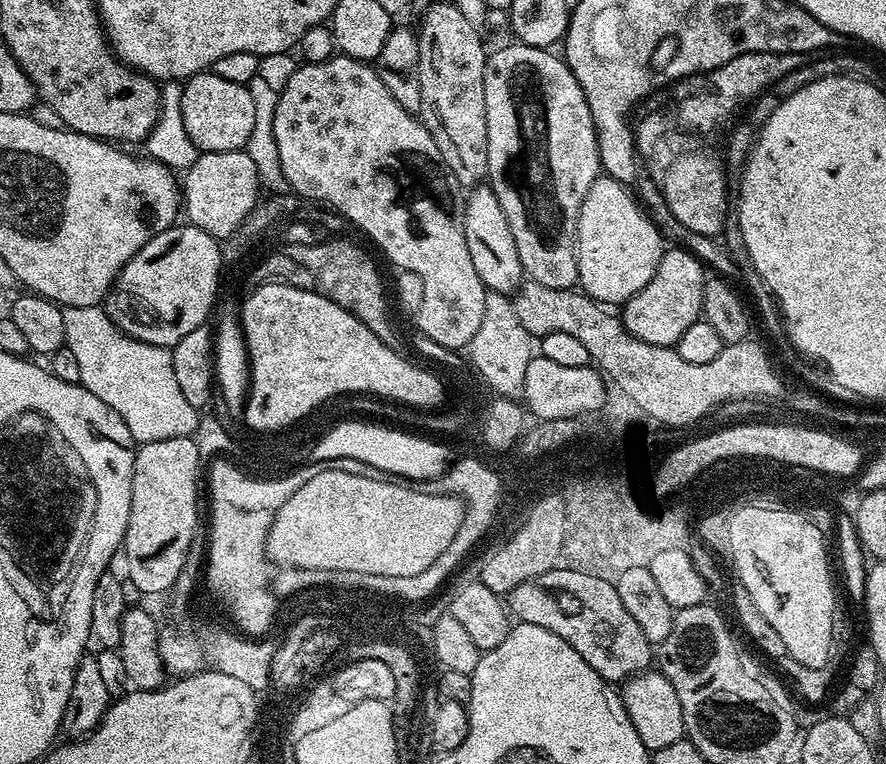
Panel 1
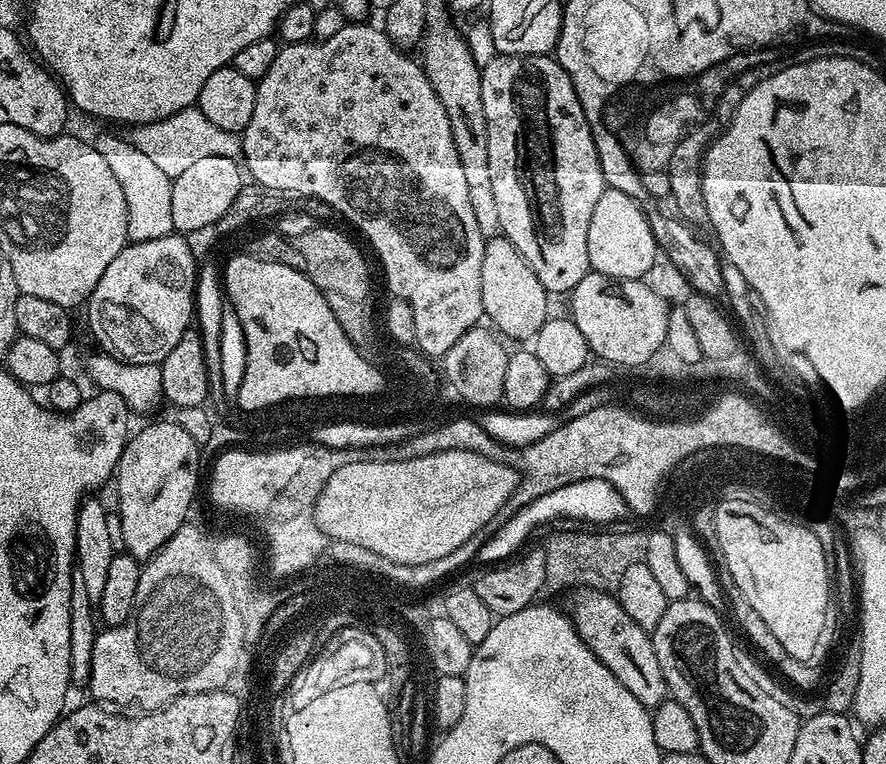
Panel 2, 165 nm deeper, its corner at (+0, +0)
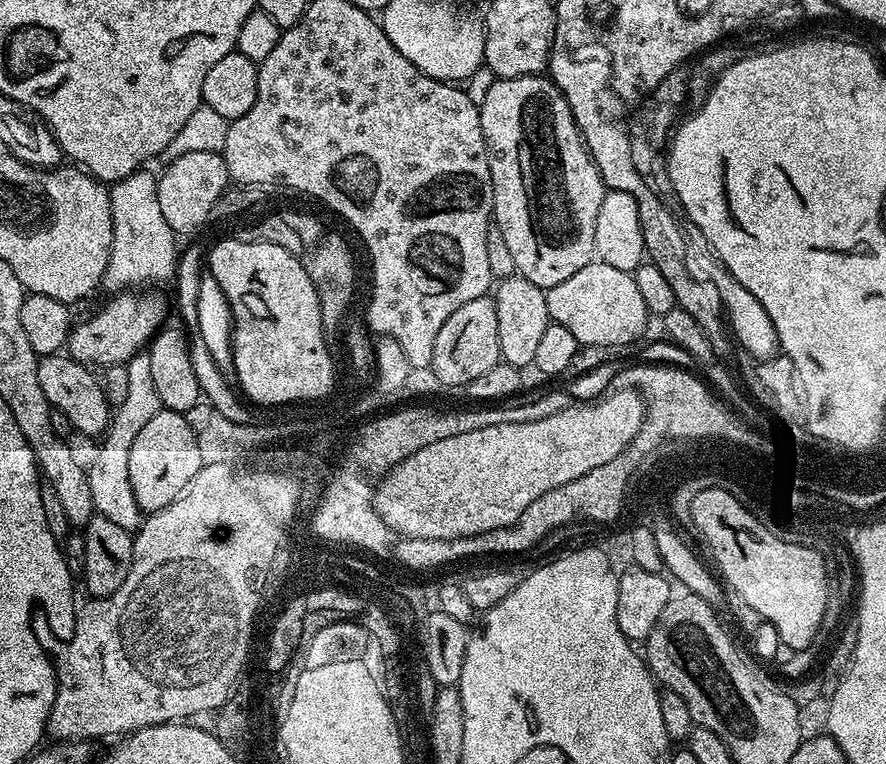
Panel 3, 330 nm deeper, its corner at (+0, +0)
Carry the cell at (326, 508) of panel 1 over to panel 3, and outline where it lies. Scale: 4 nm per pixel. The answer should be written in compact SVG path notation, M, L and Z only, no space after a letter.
M627 386L621 389L621 392L609 391L595 402L580 402L549 416L474 429L422 446L422 450L389 468L375 485L376 513L401 538L409 536L412 540L422 540L418 542L466 539L515 524L534 498L542 498L546 490L566 486L566 482L574 482L574 478L590 474L590 470L597 466L606 466L606 462L618 458L618 454L632 445L632 439L644 425L646 405L639 392Z

